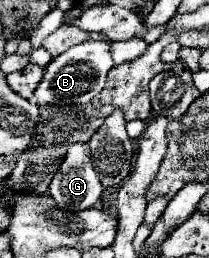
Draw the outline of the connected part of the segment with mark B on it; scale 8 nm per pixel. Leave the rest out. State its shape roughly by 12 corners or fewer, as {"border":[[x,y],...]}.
{"border":[[108,41],[70,47],[44,67],[36,105],[84,105],[114,67]]}

